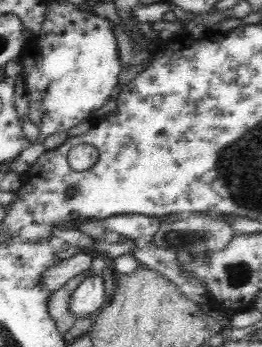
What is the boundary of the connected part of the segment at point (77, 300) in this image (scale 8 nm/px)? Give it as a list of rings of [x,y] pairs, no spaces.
[[[91,275],[83,280],[69,299],[69,310],[75,317],[94,317],[107,300],[103,275]]]

